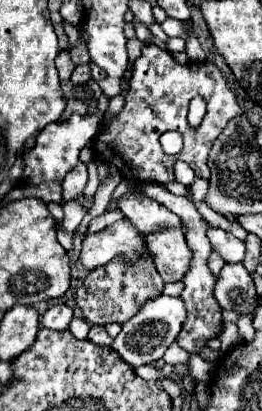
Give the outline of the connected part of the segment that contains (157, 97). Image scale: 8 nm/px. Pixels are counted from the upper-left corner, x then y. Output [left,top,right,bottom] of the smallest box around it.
[95,45,241,185]

